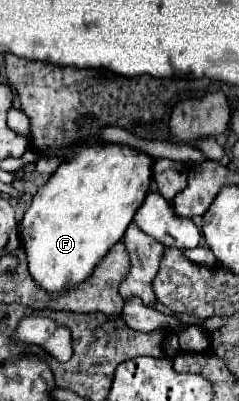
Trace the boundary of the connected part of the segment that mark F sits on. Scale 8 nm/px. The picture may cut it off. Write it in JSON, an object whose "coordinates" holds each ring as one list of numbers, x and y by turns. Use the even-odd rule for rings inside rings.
{"coordinates":[[107,144,103,148,81,146,71,160,61,162,55,174,37,190,31,208,19,224,21,246,25,248,31,278,49,294,61,294,85,282,93,274,97,262,123,238,127,226,133,222,151,182,151,158,129,146]]}

